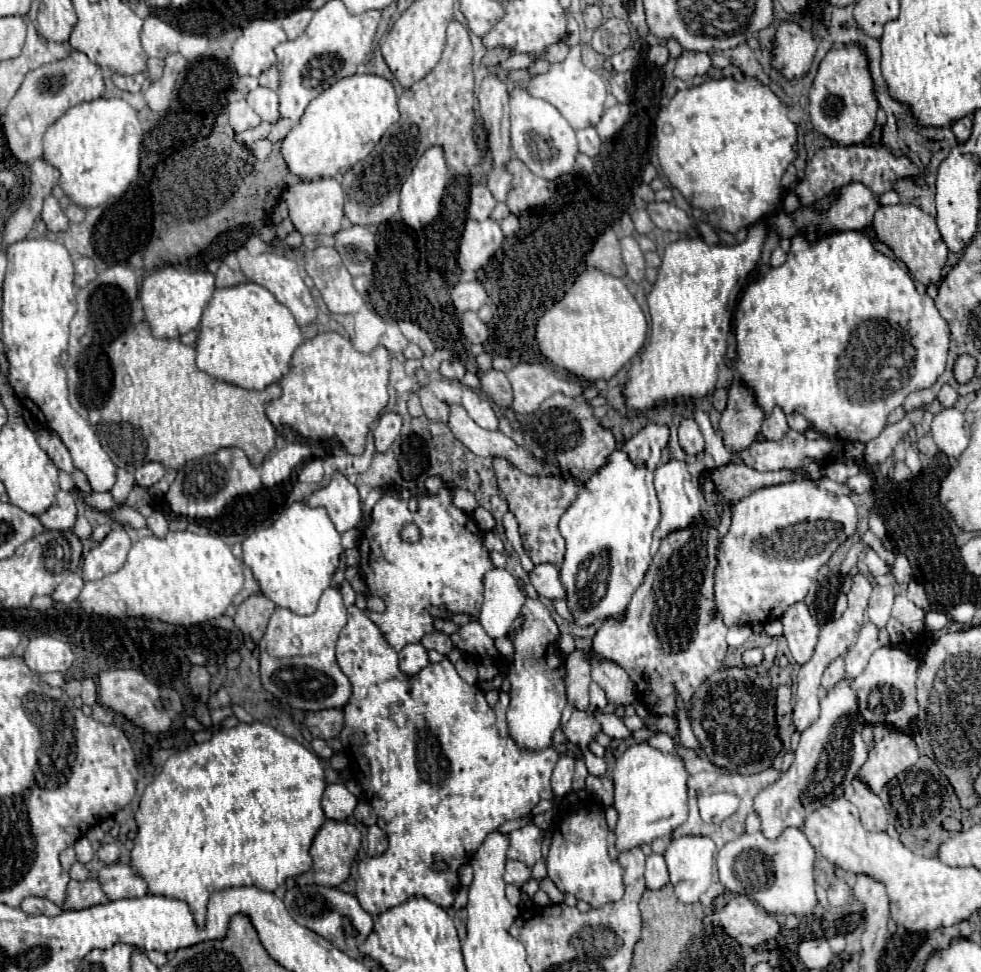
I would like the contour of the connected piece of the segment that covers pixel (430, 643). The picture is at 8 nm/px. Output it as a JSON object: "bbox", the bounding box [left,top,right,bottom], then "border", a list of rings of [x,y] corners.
{"bbox":[421,631,453,655],"border":[[[437,631],[427,633],[427,635],[421,639],[421,645],[423,645],[425,649],[435,649],[435,651],[439,651],[439,653],[443,653],[443,655],[447,655],[447,653],[453,649],[449,635],[437,633]]]}

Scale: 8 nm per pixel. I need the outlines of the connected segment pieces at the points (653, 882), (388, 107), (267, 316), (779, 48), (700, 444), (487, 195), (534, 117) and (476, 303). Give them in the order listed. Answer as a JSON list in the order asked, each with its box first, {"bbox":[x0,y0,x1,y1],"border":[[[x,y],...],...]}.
[{"bbox":[644,853,669,889],"border":[[[653,853],[647,857],[644,877],[647,889],[661,889],[669,883],[669,871],[663,855]]]},{"bbox":[281,75,397,181],"border":[[[377,75],[345,77],[307,105],[301,121],[281,141],[281,155],[287,169],[303,181],[337,177],[365,159],[397,119],[397,97],[387,79]]]},{"bbox":[195,281,301,389],"border":[[[247,281],[213,291],[199,323],[195,361],[213,379],[243,389],[265,389],[285,375],[289,359],[301,341],[301,327],[295,323],[291,311],[269,289]]]},{"bbox":[773,23,817,79],"border":[[[781,23],[775,35],[775,61],[773,65],[783,71],[787,79],[799,79],[809,71],[817,45],[813,31],[797,23]]]},{"bbox":[679,419,705,455],"border":[[[683,419],[679,425],[679,445],[687,455],[699,455],[705,449],[703,435],[695,419]]]},{"bbox":[469,185,495,219],"border":[[[473,185],[471,187],[471,201],[469,201],[469,219],[487,219],[495,207],[495,199],[487,185]]]},{"bbox":[511,87,575,179],"border":[[[525,87],[511,91],[511,147],[517,159],[521,159],[535,175],[543,179],[555,179],[575,171],[575,131],[551,103],[533,99]]]},{"bbox":[451,281,487,313],"border":[[[469,281],[469,283],[457,283],[451,291],[451,299],[457,313],[479,311],[479,307],[487,301],[487,293],[479,281]]]}]

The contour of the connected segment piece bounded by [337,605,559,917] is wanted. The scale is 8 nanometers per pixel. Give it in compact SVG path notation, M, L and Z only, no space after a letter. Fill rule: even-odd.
M353 605L353 607L347 609L347 613L349 613L349 621L343 627L343 631L339 635L339 641L337 641L337 663L339 663L341 671L349 677L349 681L353 685L353 695L351 695L347 707L343 709L343 713L345 713L345 727L341 731L341 735L339 735L339 741L345 747L345 753L347 753L349 763L351 763L351 771L355 775L355 781L363 787L363 793L365 793L367 801L371 803L371 807L373 807L373 811L377 815L377 825L387 833L387 839L389 839L389 847L387 847L387 851L383 855L379 855L379 857L366 857L359 862L359 879L357 879L357 893L355 893L357 901L361 903L361 907L365 907L365 911L369 911L375 917L381 915L381 913L385 913L391 907L397 907L397 905L405 903L409 897L425 897L431 903L435 903L435 905L439 905L443 909L449 909L453 905L455 893L459 891L457 871L459 871L459 867L463 863L447 863L449 871L435 873L431 869L433 859L441 857L445 861L451 861L451 859L457 859L457 857L469 857L469 855L473 855L477 851L477 847L481 845L481 839L485 839L485 835L489 831L495 831L505 821L519 819L519 817L531 813L533 807L541 799L551 799L553 797L553 791L551 791L551 771L553 771L553 765L559 759L559 753L553 747L547 747L543 751L521 751L511 737L501 739L499 733L497 733L497 727L495 727L495 713L487 705L483 691L477 685L465 683L459 677L459 673L455 671L455 667L453 667L453 663L449 659L443 659L441 663L435 663L435 665L429 663L415 677L409 677L409 675L405 677L399 671L399 665L397 665L397 651L385 641L381 629L365 615L365 611L361 611L361 609L357 609Z

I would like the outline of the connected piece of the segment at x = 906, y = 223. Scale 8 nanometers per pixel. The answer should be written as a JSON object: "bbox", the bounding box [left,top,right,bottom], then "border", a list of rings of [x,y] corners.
{"bbox":[873,205,949,285],"border":[[[881,205],[873,217],[873,231],[877,239],[883,241],[895,253],[895,257],[907,265],[917,283],[937,285],[941,281],[941,269],[947,261],[949,251],[937,231],[933,217],[929,217],[915,205]]]}

